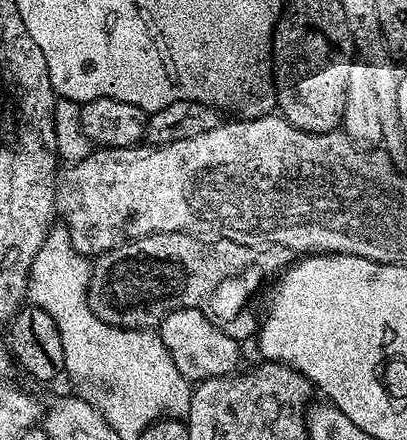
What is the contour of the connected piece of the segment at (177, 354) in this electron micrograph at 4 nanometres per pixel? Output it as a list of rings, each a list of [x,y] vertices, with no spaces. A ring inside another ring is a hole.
[[[179,307],[162,319],[158,332],[177,369],[191,383],[199,383],[213,376],[233,374],[239,368],[239,340],[228,337],[199,310]]]

